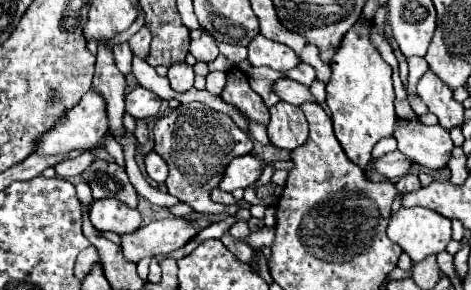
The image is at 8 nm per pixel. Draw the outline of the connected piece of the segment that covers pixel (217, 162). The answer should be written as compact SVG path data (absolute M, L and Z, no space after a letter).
M188 103L160 117L152 129L154 151L166 161L170 175L166 179L168 193L190 205L198 213L216 219L226 211L226 205L214 203L210 191L218 187L226 165L238 157L252 153L252 139L224 113L218 113L202 103Z

